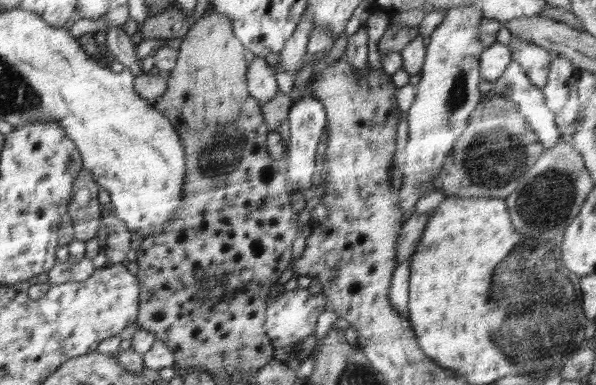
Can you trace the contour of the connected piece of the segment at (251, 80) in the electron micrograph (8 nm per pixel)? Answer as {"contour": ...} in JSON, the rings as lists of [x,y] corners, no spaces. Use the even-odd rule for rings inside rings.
{"contour":[[[256,56],[246,72],[247,90],[260,104],[269,102],[279,92],[270,59]]]}

